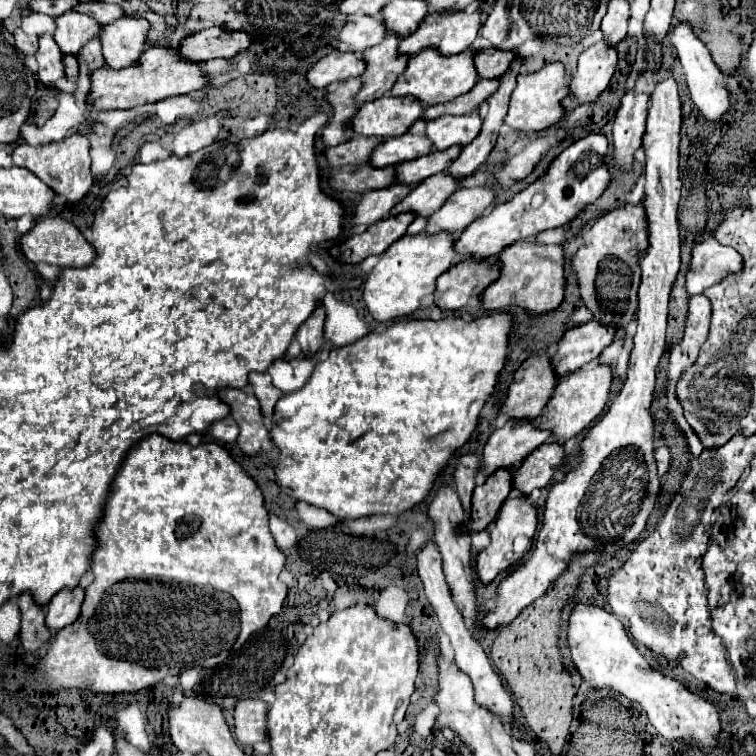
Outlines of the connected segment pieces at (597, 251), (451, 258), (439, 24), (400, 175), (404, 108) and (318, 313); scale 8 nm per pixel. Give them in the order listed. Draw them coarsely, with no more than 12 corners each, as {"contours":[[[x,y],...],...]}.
{"contours":[[[643,204],[601,216],[573,256],[595,322],[625,330],[647,246]],[[451,234],[403,236],[363,286],[377,322],[409,316],[459,262]],[[479,12],[429,14],[399,42],[399,56],[435,48],[461,54],[479,32]],[[459,146],[401,162],[393,182],[415,186],[445,172]],[[383,96],[359,106],[351,128],[401,136],[421,118],[415,98]],[[319,304],[295,332],[307,356],[323,346],[325,308]]]}

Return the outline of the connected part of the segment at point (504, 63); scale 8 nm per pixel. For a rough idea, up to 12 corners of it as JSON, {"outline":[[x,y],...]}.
{"outline":[[493,48],[473,54],[479,78],[503,76],[513,52]]}

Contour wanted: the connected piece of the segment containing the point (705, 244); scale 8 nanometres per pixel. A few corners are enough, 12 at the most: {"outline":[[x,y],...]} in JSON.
{"outline":[[705,238],[691,250],[687,294],[741,272],[731,246]]}

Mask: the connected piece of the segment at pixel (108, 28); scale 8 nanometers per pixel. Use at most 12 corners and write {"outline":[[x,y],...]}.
{"outline":[[119,18],[101,28],[109,68],[125,68],[143,52],[149,22]]}

